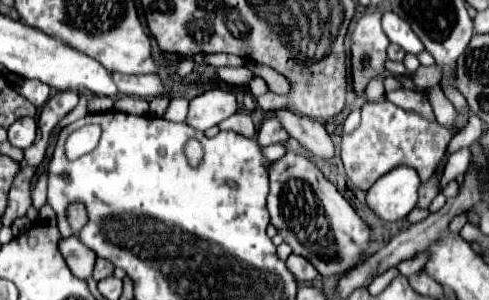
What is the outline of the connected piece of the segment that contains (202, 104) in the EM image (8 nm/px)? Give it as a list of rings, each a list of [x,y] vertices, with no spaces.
[[[213,89],[189,101],[189,113],[185,123],[191,125],[195,131],[207,131],[209,127],[219,125],[235,111],[237,111],[235,95],[223,89]]]

